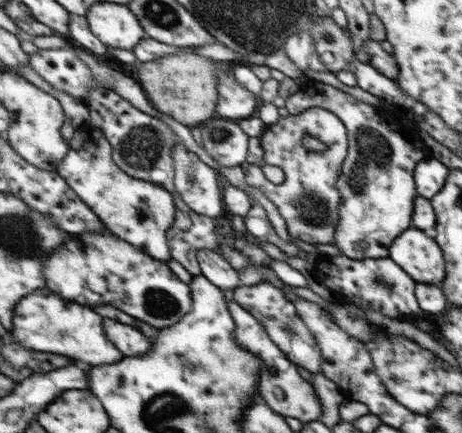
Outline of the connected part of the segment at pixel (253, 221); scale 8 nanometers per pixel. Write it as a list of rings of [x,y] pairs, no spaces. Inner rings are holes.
[[[260,204],[252,205],[243,217],[243,220],[246,224],[247,231],[250,231],[254,237],[257,237],[260,241],[268,241],[272,245],[280,248],[280,250],[288,256],[296,256],[299,251],[302,251],[302,249],[296,247],[296,245],[280,239],[280,236],[272,227],[265,209]]]

